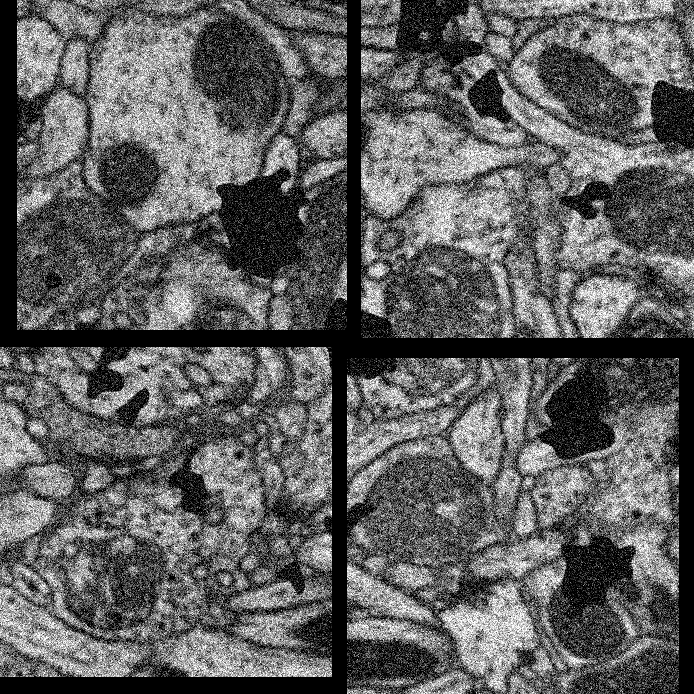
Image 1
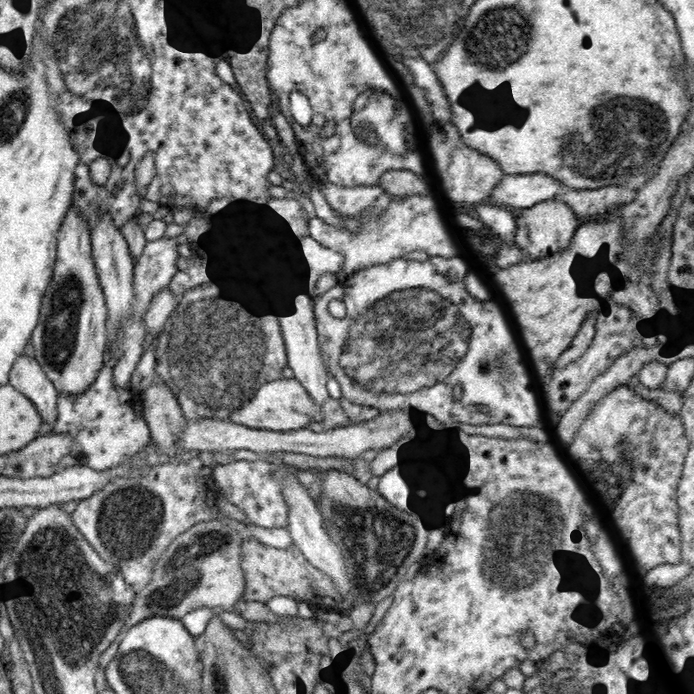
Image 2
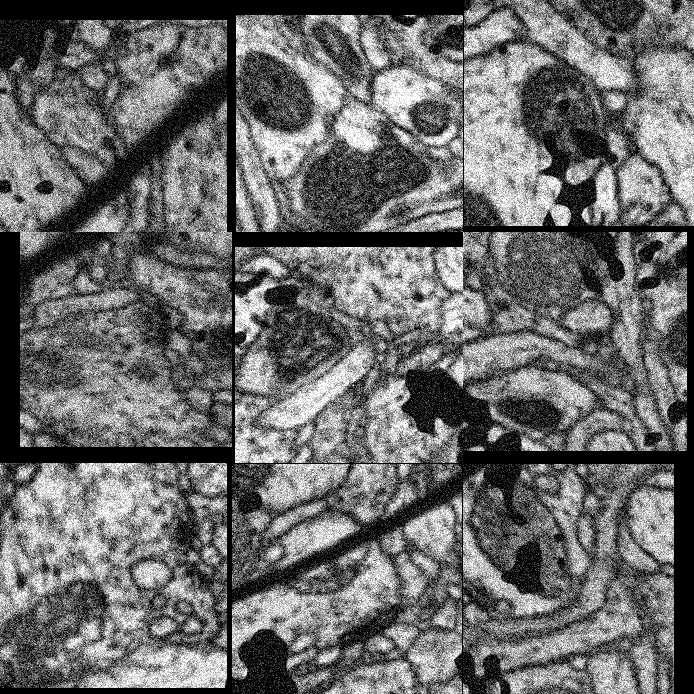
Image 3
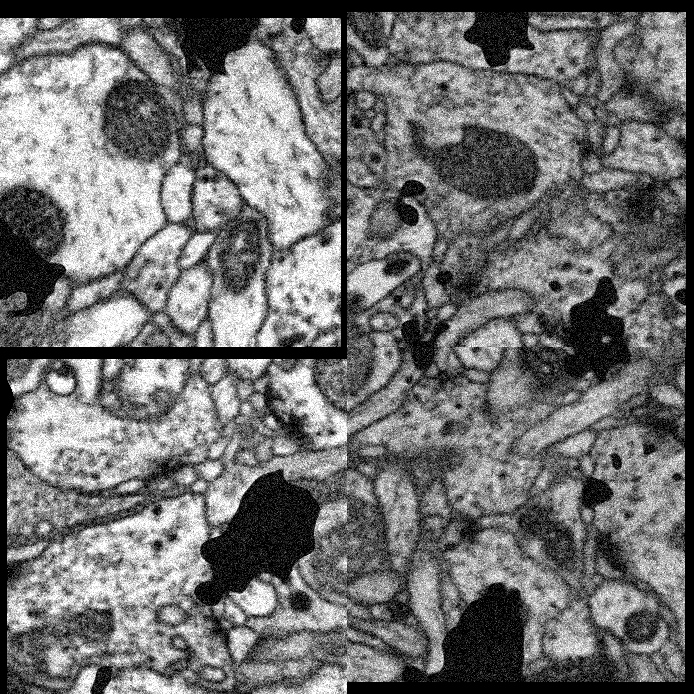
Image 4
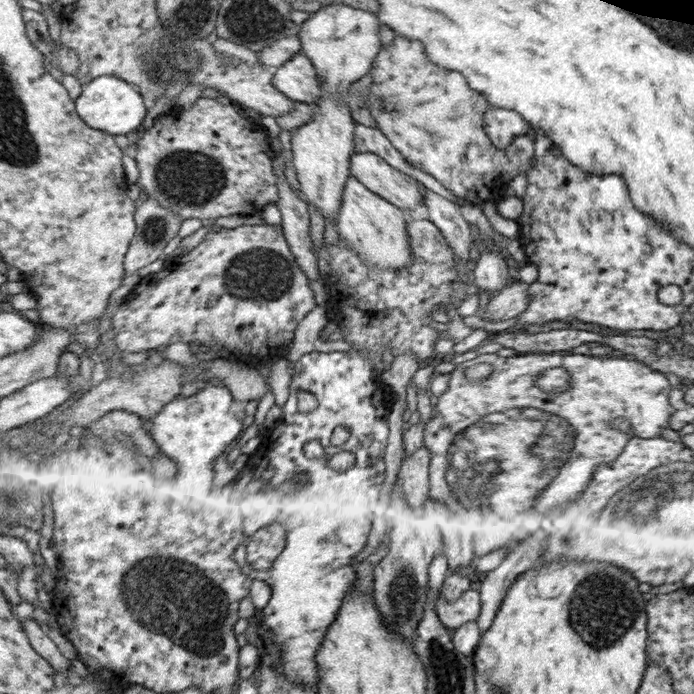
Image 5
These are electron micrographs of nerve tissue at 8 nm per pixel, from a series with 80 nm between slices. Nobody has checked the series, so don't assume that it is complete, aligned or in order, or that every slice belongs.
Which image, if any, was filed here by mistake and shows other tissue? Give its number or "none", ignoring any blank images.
none

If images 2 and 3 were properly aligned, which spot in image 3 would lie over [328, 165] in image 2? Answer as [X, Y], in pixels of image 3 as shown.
[371, 608]

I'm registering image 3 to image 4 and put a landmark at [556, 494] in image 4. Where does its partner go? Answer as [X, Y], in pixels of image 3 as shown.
[325, 454]

